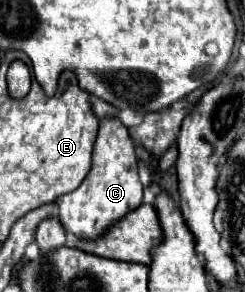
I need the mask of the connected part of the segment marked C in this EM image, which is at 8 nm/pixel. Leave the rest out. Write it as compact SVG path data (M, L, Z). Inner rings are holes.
M103 119L99 123L99 135L93 147L93 165L83 183L57 199L59 221L63 229L77 239L99 239L111 225L135 211L143 203L143 185L137 173L135 145L127 133L127 127L117 119Z

